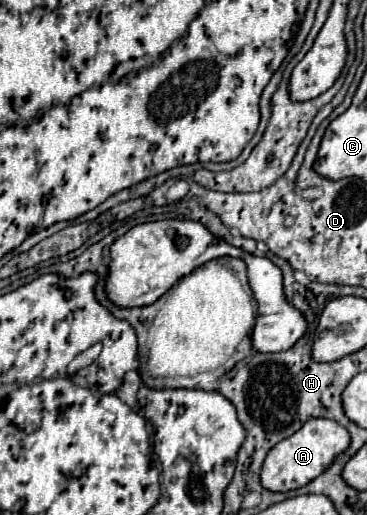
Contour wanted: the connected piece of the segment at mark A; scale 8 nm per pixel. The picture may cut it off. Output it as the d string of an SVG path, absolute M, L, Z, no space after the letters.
M324 417L310 419L302 425L298 433L280 441L278 445L274 445L274 449L270 449L262 465L260 475L262 485L268 491L294 491L298 487L304 487L318 475L322 475L334 463L334 459L348 449L348 445L350 445L350 433L346 427Z

